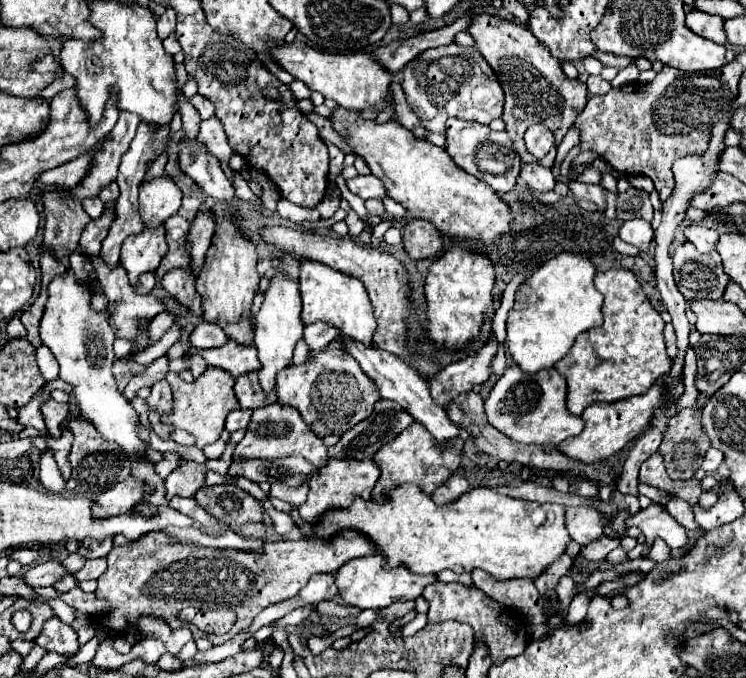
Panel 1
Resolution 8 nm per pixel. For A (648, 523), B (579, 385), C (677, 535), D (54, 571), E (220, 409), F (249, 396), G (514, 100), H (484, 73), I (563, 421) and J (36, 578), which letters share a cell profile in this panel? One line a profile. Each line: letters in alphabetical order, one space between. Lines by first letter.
A C
B
D J
E
F
G
H
I

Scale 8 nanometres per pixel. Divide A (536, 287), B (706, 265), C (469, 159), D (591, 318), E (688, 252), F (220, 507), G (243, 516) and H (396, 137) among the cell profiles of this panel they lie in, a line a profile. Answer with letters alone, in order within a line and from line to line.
A D
B E
C
F G
H

